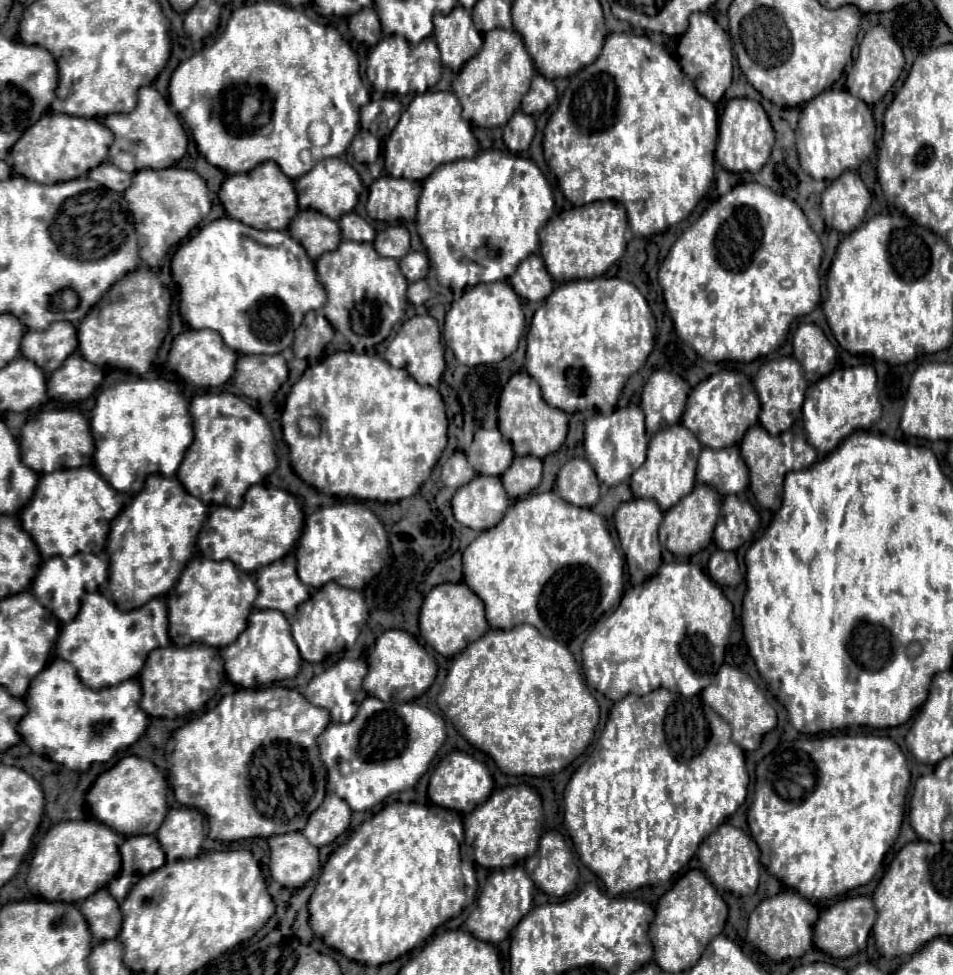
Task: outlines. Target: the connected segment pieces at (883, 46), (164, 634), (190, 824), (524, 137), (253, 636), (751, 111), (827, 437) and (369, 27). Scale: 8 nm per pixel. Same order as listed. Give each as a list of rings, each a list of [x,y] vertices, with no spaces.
[[[878,24],[864,34],[860,48],[858,48],[858,58],[852,64],[852,74],[850,74],[850,78],[846,78],[846,88],[852,96],[856,96],[872,106],[872,104],[880,102],[882,96],[894,86],[902,68],[904,68],[904,54],[900,50],[900,46],[892,38],[892,34],[882,24]]]
[[[84,594],[78,616],[60,630],[56,654],[76,666],[80,680],[88,688],[98,690],[136,678],[148,654],[168,644],[168,608],[164,600],[152,598],[136,610],[122,612],[102,594]]]
[[[174,808],[166,814],[156,836],[168,862],[194,858],[204,840],[204,814],[196,808]]]
[[[518,110],[508,120],[508,124],[504,126],[504,144],[514,154],[524,152],[524,150],[528,150],[528,146],[530,146],[530,142],[534,138],[534,130],[536,130],[536,126],[534,126],[532,116]]]
[[[254,610],[248,616],[248,626],[238,640],[222,648],[222,659],[228,680],[244,688],[266,687],[294,678],[302,662],[290,624],[280,610]]]
[[[734,98],[726,104],[724,114],[720,118],[720,136],[716,146],[716,162],[730,172],[760,172],[766,160],[770,158],[770,150],[774,146],[774,130],[770,126],[768,114],[764,112],[758,100]]]
[[[838,368],[806,390],[806,400],[802,406],[804,432],[808,442],[818,450],[820,456],[824,456],[830,454],[854,430],[868,430],[880,418],[880,412],[882,406],[878,402],[874,368]]]
[[[364,8],[348,18],[350,32],[358,42],[364,42],[368,46],[374,46],[382,38],[382,28],[380,20],[374,12],[374,8]]]

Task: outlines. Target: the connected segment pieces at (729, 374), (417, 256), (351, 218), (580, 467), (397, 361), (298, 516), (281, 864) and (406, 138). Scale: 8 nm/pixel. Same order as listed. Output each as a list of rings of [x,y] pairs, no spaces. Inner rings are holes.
[[[725,369],[712,374],[690,392],[682,424],[688,430],[692,430],[692,434],[696,434],[702,446],[718,450],[724,446],[738,444],[744,432],[758,422],[758,414],[760,414],[760,400],[756,398],[756,390],[750,378],[742,372]]]
[[[410,252],[400,260],[400,270],[408,282],[422,280],[428,274],[428,258],[420,252]]]
[[[348,212],[344,214],[340,220],[340,230],[342,230],[342,238],[344,240],[356,240],[356,242],[372,242],[376,232],[374,228],[364,220],[360,218],[356,212]]]
[[[584,458],[568,460],[558,476],[554,492],[574,506],[594,506],[600,496],[600,484],[592,466]]]
[[[428,314],[414,316],[414,318],[406,320],[400,326],[394,340],[388,344],[386,362],[392,368],[408,370],[408,374],[412,374],[412,378],[416,382],[436,388],[440,384],[440,376],[444,372],[444,346],[440,342],[440,326],[438,326],[438,322]]]
[[[256,484],[246,492],[244,504],[240,508],[212,508],[206,524],[200,530],[198,548],[210,560],[230,560],[238,570],[254,572],[260,566],[268,566],[284,558],[296,548],[308,516],[298,508],[292,494],[280,488]]]
[[[302,832],[272,836],[268,844],[270,844],[270,872],[272,878],[282,886],[300,888],[320,868],[318,848],[312,846]]]
[[[424,92],[416,96],[400,122],[392,130],[386,148],[384,162],[386,172],[394,178],[424,180],[444,162],[454,162],[460,158],[472,158],[478,152],[478,140],[474,138],[470,124],[462,120],[462,108],[454,92]]]

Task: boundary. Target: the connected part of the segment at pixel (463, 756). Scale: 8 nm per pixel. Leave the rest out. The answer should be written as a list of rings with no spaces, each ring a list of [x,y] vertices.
[[[454,750],[446,754],[434,768],[428,784],[428,796],[436,806],[456,810],[460,814],[470,814],[478,804],[482,804],[492,794],[492,788],[494,788],[494,780],[490,776],[488,766],[466,752]]]

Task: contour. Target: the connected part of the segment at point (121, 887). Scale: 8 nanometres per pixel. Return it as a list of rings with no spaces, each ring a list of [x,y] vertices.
[[[118,874],[118,876],[108,884],[108,890],[110,890],[110,894],[112,894],[118,902],[122,902],[122,900],[126,898],[126,894],[130,892],[130,888],[132,888],[138,880],[140,880],[138,874]]]

